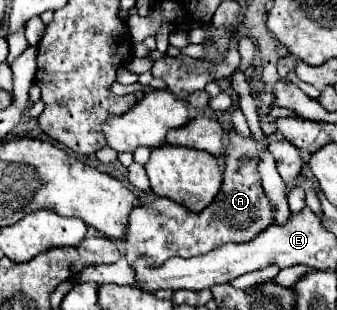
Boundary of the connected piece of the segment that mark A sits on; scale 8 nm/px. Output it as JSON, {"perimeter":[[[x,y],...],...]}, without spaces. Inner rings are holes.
{"perimeter":[[[230,129],[228,131],[228,145],[224,149],[224,183],[220,193],[214,197],[214,201],[200,213],[194,213],[190,209],[186,209],[184,205],[178,205],[170,199],[164,197],[154,197],[146,203],[142,203],[140,207],[136,207],[130,213],[130,221],[128,221],[128,233],[124,237],[124,255],[130,267],[134,267],[134,261],[138,257],[146,257],[146,261],[150,261],[150,265],[162,265],[162,261],[170,259],[170,257],[196,257],[196,253],[208,253],[212,249],[216,249],[218,245],[230,243],[230,241],[252,241],[254,237],[258,237],[258,233],[262,233],[262,229],[270,227],[270,223],[274,221],[274,205],[268,201],[268,197],[264,195],[262,189],[262,179],[258,175],[258,163],[260,163],[260,153],[268,147],[268,139],[264,141],[256,141],[252,135],[250,137],[240,137],[238,131]]]}

